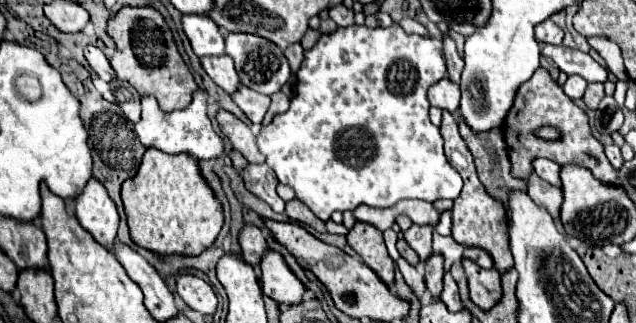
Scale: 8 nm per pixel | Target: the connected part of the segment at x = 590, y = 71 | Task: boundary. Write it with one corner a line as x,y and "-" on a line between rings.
540,45
540,47
542,55
552,57
566,75
580,75
588,83
606,83
608,71
602,65
598,65
590,55
578,49
568,49
564,45

